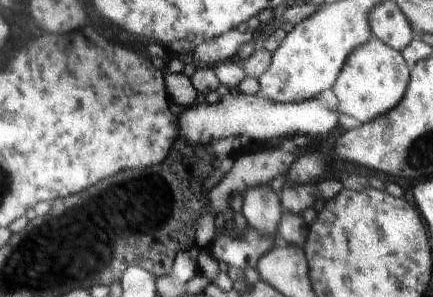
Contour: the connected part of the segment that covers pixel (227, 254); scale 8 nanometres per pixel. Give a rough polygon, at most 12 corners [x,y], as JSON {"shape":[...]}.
{"shape":[[249,226],[233,240],[219,232],[207,248],[214,259],[256,269],[278,243]]}

